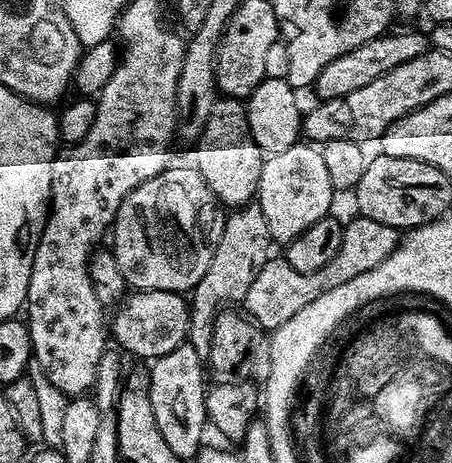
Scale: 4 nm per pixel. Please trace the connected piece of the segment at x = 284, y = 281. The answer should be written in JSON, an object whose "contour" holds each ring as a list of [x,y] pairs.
{"contour":[[[359,215],[353,217],[352,222],[344,225],[338,255],[334,255],[334,259],[330,259],[326,267],[318,267],[318,271],[303,273],[294,271],[294,267],[290,267],[290,263],[286,260],[269,259],[246,292],[242,302],[243,312],[265,331],[282,327],[282,323],[294,319],[294,315],[298,315],[302,307],[310,307],[310,303],[314,303],[318,295],[326,295],[326,291],[334,291],[334,287],[350,283],[354,275],[362,275],[378,267],[378,263],[382,263],[396,250],[402,237],[401,230],[386,223],[378,223],[369,217]]]}

